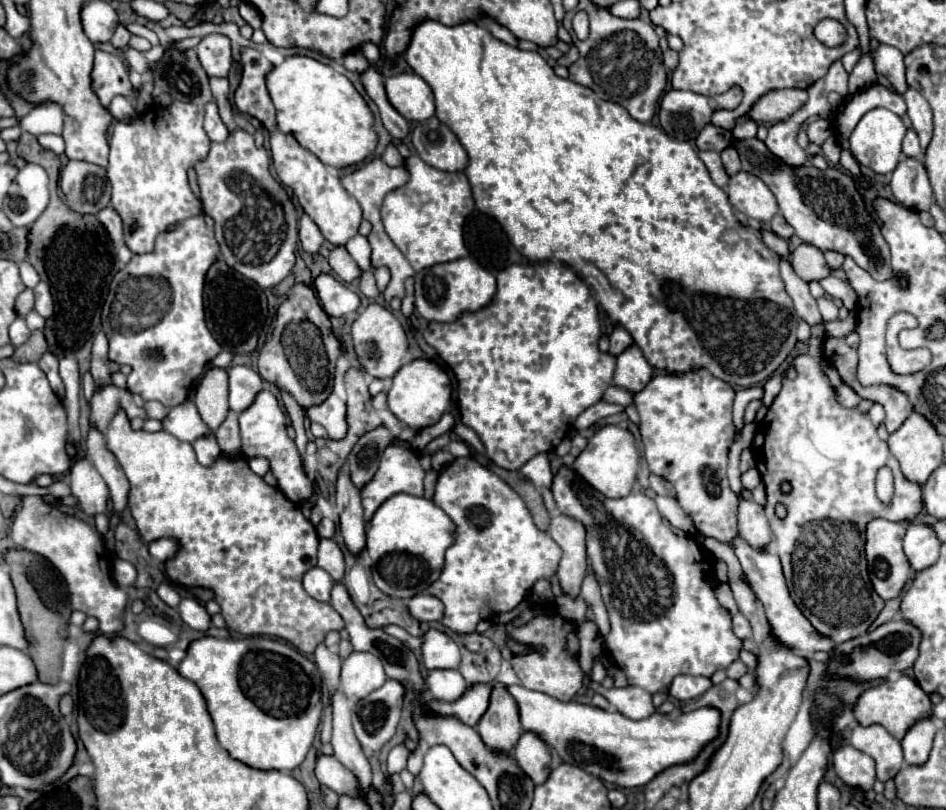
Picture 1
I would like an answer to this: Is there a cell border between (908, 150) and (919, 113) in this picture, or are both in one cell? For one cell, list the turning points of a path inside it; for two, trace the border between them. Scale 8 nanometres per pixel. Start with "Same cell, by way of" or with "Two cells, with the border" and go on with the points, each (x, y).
Two cells, with the border (909, 126), (913, 128), (913, 130), (918, 134), (919, 142), (923, 152)

